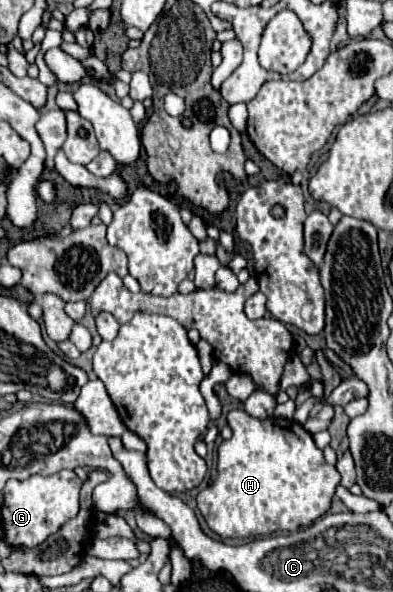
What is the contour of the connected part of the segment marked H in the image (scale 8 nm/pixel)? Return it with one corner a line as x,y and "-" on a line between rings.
231,410
227,414
227,422
233,430
233,436
231,440
225,440
221,446
219,446
219,464
217,464
217,478
215,482
211,482
205,490
199,492
197,496
197,506
199,506
199,512
203,514
205,522
208,527
222,539
225,538
255,538
255,536
265,536
265,534
273,534
273,532
295,532
303,526
309,526
311,522
315,522
317,518
321,518
329,508
331,508
331,500
333,500
333,494
335,494
335,486
339,484
339,472
335,470
335,466
329,466
325,460
323,460
323,452
315,446
313,442
313,436
301,426
297,424
295,420
283,420
283,418
265,418
265,420
259,420
259,418
253,418
249,416
245,410

